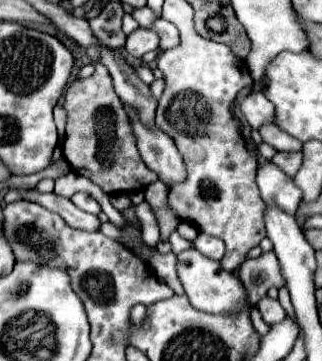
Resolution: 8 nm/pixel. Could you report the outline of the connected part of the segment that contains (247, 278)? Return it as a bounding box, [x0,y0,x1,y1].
[240,252,284,306]

